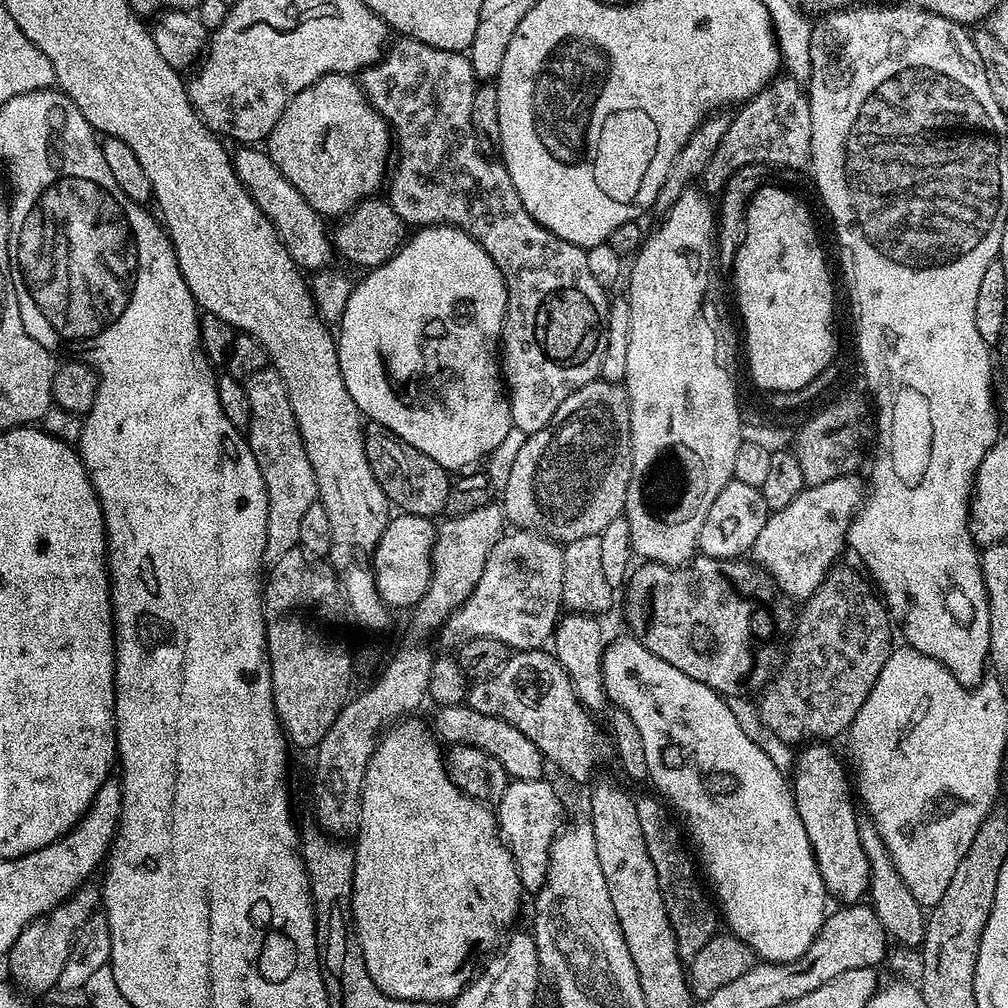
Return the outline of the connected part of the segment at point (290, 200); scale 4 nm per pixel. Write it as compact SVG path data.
M240 146L235 149L232 164L236 168L238 178L244 183L254 202L266 214L266 218L276 228L280 241L286 246L290 258L301 270L327 269L334 257L334 245L330 239L329 229L324 229L325 217L298 194L298 190L278 170L278 166L270 159L267 151L256 146Z

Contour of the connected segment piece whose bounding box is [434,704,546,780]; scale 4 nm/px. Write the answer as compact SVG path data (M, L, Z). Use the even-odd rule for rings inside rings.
M459 704L453 708L440 708L437 711L434 732L445 745L469 744L475 748L480 748L486 754L498 758L502 762L502 770L513 780L539 780L546 769L544 755L518 730L518 726L510 726L502 718L494 718L486 714L478 714L478 710Z

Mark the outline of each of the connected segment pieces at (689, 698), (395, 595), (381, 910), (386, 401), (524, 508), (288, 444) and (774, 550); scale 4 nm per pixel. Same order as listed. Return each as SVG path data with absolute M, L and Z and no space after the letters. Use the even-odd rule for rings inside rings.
M625 634L621 640L616 640L613 644L611 641L605 647L604 657L602 658L602 682L604 683L605 697L611 703L613 700L616 703L615 707L619 711L630 714L630 718L634 718L634 726L638 726L638 734L642 734L642 746L646 749L646 770L648 771L650 784L657 788L655 791L677 813L680 811L684 815L684 820L682 819L683 827L686 829L690 840L690 835L692 835L692 840L696 843L696 848L700 851L701 858L704 859L704 868L708 871L709 881L707 880L707 883L709 885L712 883L717 888L717 897L715 896L715 899L718 901L723 923L724 920L728 923L727 931L731 935L737 936L742 942L746 942L746 946L750 946L753 953L761 961L770 964L788 964L802 954L806 954L806 950L810 950L810 942L814 942L818 930L824 925L826 893L822 882L822 874L816 865L816 856L812 853L812 843L810 838L806 838L806 826L802 826L802 818L798 818L796 800L792 797L789 781L786 779L785 773L778 770L776 760L773 757L768 757L748 737L747 730L740 725L739 718L732 713L732 708L728 705L731 703L725 697L702 682L694 682L694 678L690 678L690 674L682 674L682 670L678 670L678 666L670 666L670 662L662 662L662 658L658 658L658 654L650 654L650 650L646 650L646 646L631 635Z
M409 512L393 515L386 530L382 530L382 538L378 538L378 546L372 553L372 573L378 594L389 609L411 609L426 594L432 577L432 551L436 530L437 525L429 517Z
M416 718L401 719L381 735L366 766L366 778L360 799L360 831L354 837L356 861L352 875L351 918L356 929L356 940L362 950L364 965L378 990L399 1000L430 1002L434 1006L440 1006L443 1000L455 1001L456 995L468 985L470 973L473 971L472 959L479 952L487 953L513 927L511 924L515 922L516 911L520 908L522 889L514 858L505 846L504 839L500 837L500 826L495 811L487 803L470 798L455 782L448 779L448 765L445 757L441 755L441 745L433 729L429 725L427 728L420 720L412 719Z
M433 224L433 225L431 225L431 226L424 226L424 227L421 227L421 228L420 228L420 229L419 229L419 230L416 230L416 231L413 231L413 232L416 232L416 233L414 233L414 234L413 234L413 236L412 236L412 233L411 233L411 235L409 235L409 236L408 236L408 237L407 237L407 239L405 239L405 241L404 241L404 243L403 243L403 244L401 244L401 245L400 245L400 248L399 248L399 249L398 249L398 250L397 250L397 251L396 251L396 253L395 253L395 254L394 254L394 255L393 255L393 256L392 256L392 257L390 257L390 258L389 258L389 259L388 259L388 261L386 261L386 262L385 262L385 264L383 264L383 265L382 265L382 266L378 266L378 267L377 267L377 268L374 268L374 269L371 269L371 271L369 271L369 272L368 272L368 273L367 273L367 274L364 274L364 275L361 275L361 276L364 276L364 277L362 277L362 278L361 278L361 280L360 280L360 281L358 281L358 282L357 282L357 284L356 284L356 289L354 289L354 288L352 288L352 289L351 289L351 291L349 291L349 293L348 293L348 300L347 300L347 302L345 302L345 308L344 308L344 313L343 313L343 314L342 314L342 318L341 318L341 320L340 320L340 322L339 322L339 323L338 323L338 330L340 330L340 332L339 332L339 331L338 331L338 335L337 335L337 336L336 336L336 353L337 353L337 354L338 354L338 366L339 366L339 367L340 367L340 369L341 369L341 370L342 370L342 378L343 378L343 379L344 379L344 381L345 381L345 382L346 382L346 390L350 390L350 398L354 398L354 402L355 402L355 403L356 403L356 405L357 405L357 406L358 406L358 410L359 410L359 411L360 411L360 413L361 413L361 414L363 414L363 415L364 415L364 416L365 416L365 417L367 417L367 419L368 419L368 420L369 420L369 421L371 421L371 423L373 423L373 424L381 424L381 425L382 425L382 426L386 426L386 427L387 427L387 428L389 428L389 429L390 429L390 430L391 430L391 432L393 432L393 434L395 434L395 436L397 436L397 437L398 437L398 438L399 438L399 440L404 440L404 441L406 441L406 443L408 443L408 444L409 444L409 445L410 445L410 446L414 446L414 447L415 447L415 448L417 448L417 449L418 449L418 450L422 450L422 454L426 454L426 455L427 455L427 456L429 456L429 457L430 457L430 458L434 458L434 462L438 462L438 463L439 463L439 464L441 464L441 465L442 465L442 467L443 467L443 468L446 468L446 469L449 469L449 470L455 470L455 468L464 468L464 467L465 467L465 468L464 468L464 469L467 469L467 468L468 468L468 467L469 467L469 466L472 466L472 465L468 465L468 466L467 466L467 464L472 464L472 463L474 463L474 462L475 462L475 460L480 460L480 459L482 459L482 460L481 460L481 461L483 461L483 460L484 460L484 459L485 459L485 457L487 457L487 456L488 456L488 455L489 455L489 454L491 454L491 452L492 452L492 451L493 451L493 450L494 450L494 449L496 449L496 448L497 448L497 446L498 446L498 445L500 445L500 443L501 443L501 442L502 442L502 438L506 438L506 434L507 434L507 433L508 433L508 432L509 432L509 431L510 431L510 430L511 430L511 429L512 429L512 427L514 427L514 425L513 425L513 423L512 423L512 408L511 408L511 407L510 407L510 405L508 405L508 393L507 393L507 391L506 391L506 385L505 385L505 383L504 383L504 381L503 381L503 379L502 379L502 364L501 364L501 361L500 361L500 360L499 360L499 359L498 359L498 349L499 349L499 348L500 348L500 347L501 347L501 344L502 344L502 333L503 333L503 330L504 330L504 316L505 316L505 314L507 314L507 312L508 312L508 291L507 291L507 290L506 290L506 286L505 286L505 285L504 285L504 279L503 279L503 278L502 278L502 274L501 274L501 273L500 273L500 271L499 271L499 270L498 270L498 266L494 266L494 258L490 258L490 254L486 254L486 250L485 250L485 249L484 249L484 247L482 247L482 245L480 245L480 241L479 241L479 240L475 240L475 239L474 239L474 238L473 238L473 237L472 237L472 236L467 236L467 235L466 235L466 233L465 233L465 232L464 232L464 231L462 231L462 229L460 229L460 228L454 228L454 227L452 227L452 225L451 225L451 224Z
M594 379L586 386L571 392L558 406L554 418L542 430L531 433L525 439L514 466L510 466L510 478L502 490L502 507L505 521L520 530L539 532L561 545L578 538L599 536L610 522L624 516L626 490L632 473L632 431L630 430L630 402L623 383Z
M269 366L258 370L258 374L250 374L244 381L244 389L246 398L250 398L250 422L246 429L246 439L254 454L254 462L258 462L258 470L262 470L262 482L266 486L268 499L264 564L270 566L278 562L278 558L297 551L302 517L318 500L314 478L316 468L310 466L310 458L306 458L300 427L294 418L294 410L290 410L286 382L282 382L275 368Z
M851 474L834 478L833 481L822 482L805 486L802 494L790 502L790 506L782 506L782 510L772 512L769 515L766 526L762 526L762 534L754 542L750 556L753 561L765 573L772 575L772 580L789 596L792 600L803 602L810 599L815 592L820 589L820 584L828 579L829 572L832 571L836 560L840 556L840 551L845 551L848 538L848 524L855 516L856 511L864 503L866 488L860 485L859 475Z

